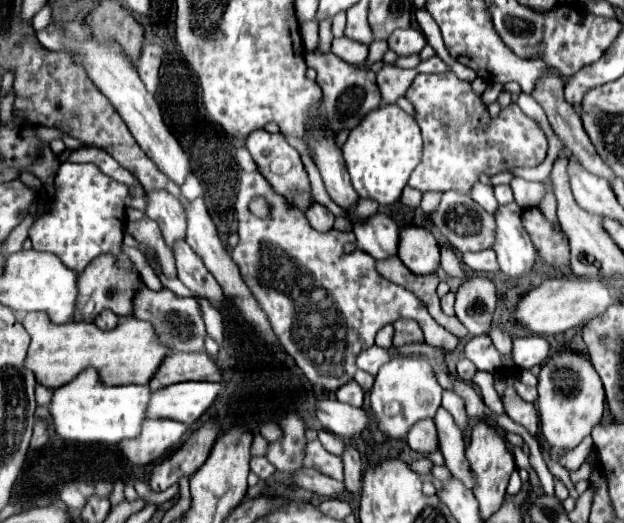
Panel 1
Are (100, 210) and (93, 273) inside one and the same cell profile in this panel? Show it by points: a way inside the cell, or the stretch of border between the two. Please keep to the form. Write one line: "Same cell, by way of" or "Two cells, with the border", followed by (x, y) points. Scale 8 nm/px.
Two cells, with the border (78, 273), (82, 272), (92, 260), (103, 255), (113, 256), (115, 265), (120, 270), (135, 272)

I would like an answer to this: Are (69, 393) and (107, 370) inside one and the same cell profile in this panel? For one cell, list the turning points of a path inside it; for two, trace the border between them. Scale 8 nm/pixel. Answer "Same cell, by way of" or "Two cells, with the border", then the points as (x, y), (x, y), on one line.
Two cells, with the border (54, 389), (68, 384), (70, 380), (73, 380), (73, 377), (78, 376), (80, 372), (89, 367), (96, 369), (101, 383), (105, 385), (148, 385)

